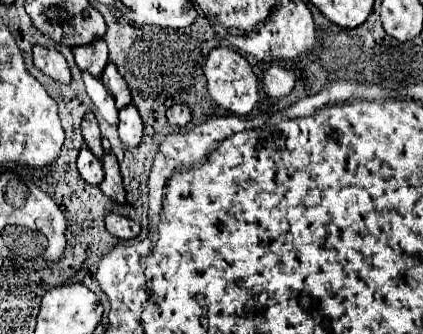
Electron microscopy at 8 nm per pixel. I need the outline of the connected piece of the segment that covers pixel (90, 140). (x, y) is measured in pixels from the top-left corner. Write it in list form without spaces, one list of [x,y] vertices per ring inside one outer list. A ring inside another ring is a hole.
[[[93,112],[85,114],[83,122],[81,122],[81,130],[83,130],[83,138],[87,148],[101,160],[103,158],[103,146],[101,146],[101,132],[99,132],[99,124]]]

